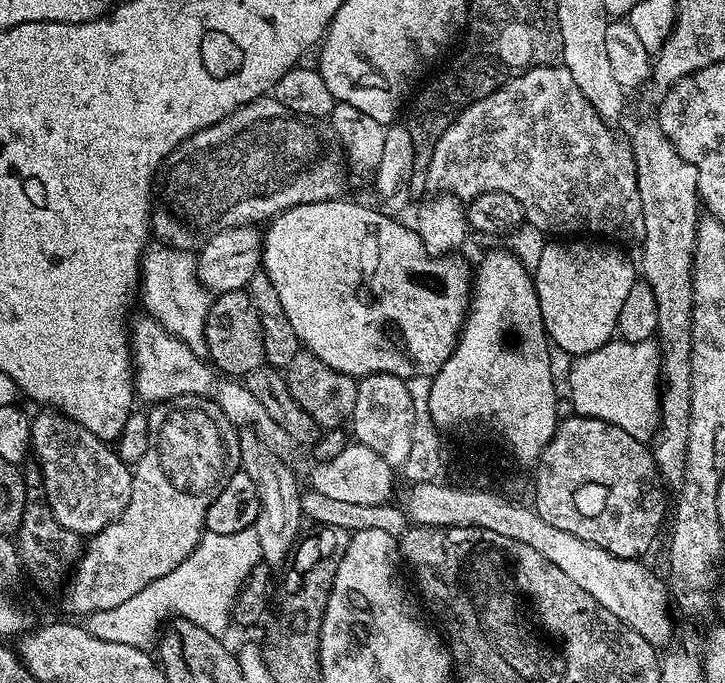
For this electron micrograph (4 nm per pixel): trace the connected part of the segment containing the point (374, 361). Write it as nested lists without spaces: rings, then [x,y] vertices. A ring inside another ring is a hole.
[[[337,198],[335,200],[323,200],[313,204],[299,204],[296,208],[288,208],[285,212],[279,213],[271,221],[272,224],[262,236],[262,271],[269,276],[274,290],[277,291],[278,299],[285,311],[285,318],[290,320],[294,334],[300,339],[301,345],[314,355],[326,366],[338,370],[342,374],[353,378],[373,376],[379,372],[393,372],[396,376],[411,378],[413,376],[433,377],[439,368],[444,365],[446,358],[456,349],[456,341],[463,329],[464,320],[468,317],[470,297],[472,294],[473,277],[470,275],[470,268],[463,264],[452,254],[433,256],[428,252],[417,234],[415,227],[408,228],[397,217],[387,216],[380,212],[376,206],[367,208],[364,204],[355,204],[349,198]]]

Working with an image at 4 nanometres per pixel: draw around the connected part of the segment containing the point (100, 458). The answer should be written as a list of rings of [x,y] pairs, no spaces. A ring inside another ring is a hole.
[[[42,410],[31,419],[30,448],[38,456],[44,502],[66,530],[91,538],[126,510],[133,469],[105,441],[63,412]]]

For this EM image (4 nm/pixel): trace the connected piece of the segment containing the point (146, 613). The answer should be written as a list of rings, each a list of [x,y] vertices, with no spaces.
[[[255,527],[242,530],[238,534],[214,534],[205,531],[196,544],[196,549],[181,564],[174,566],[174,570],[170,570],[170,574],[150,582],[142,590],[138,590],[138,594],[134,594],[134,598],[126,598],[128,617],[124,619],[124,636],[128,639],[128,646],[145,650],[151,649],[151,644],[153,647],[157,643],[169,618],[189,620],[202,626],[202,630],[223,637],[224,631],[230,628],[232,607],[236,601],[238,590],[246,582],[250,570],[254,570],[254,566],[259,563],[261,563],[260,547]]]

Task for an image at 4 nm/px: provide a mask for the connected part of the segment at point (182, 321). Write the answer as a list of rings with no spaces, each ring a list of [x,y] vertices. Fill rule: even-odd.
[[[160,246],[157,252],[149,251],[142,261],[142,300],[144,296],[144,304],[148,307],[145,308],[147,315],[157,320],[169,334],[181,340],[192,352],[200,354],[205,351],[204,331],[206,330],[210,293],[196,274],[196,261],[197,257],[191,251],[182,248]]]

